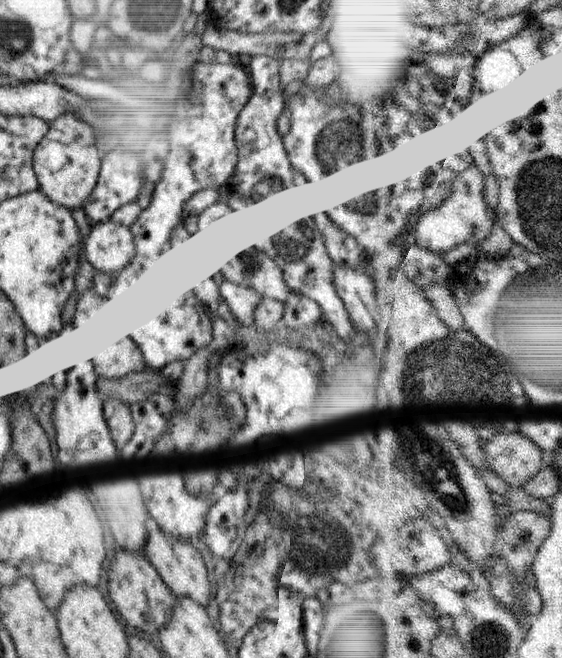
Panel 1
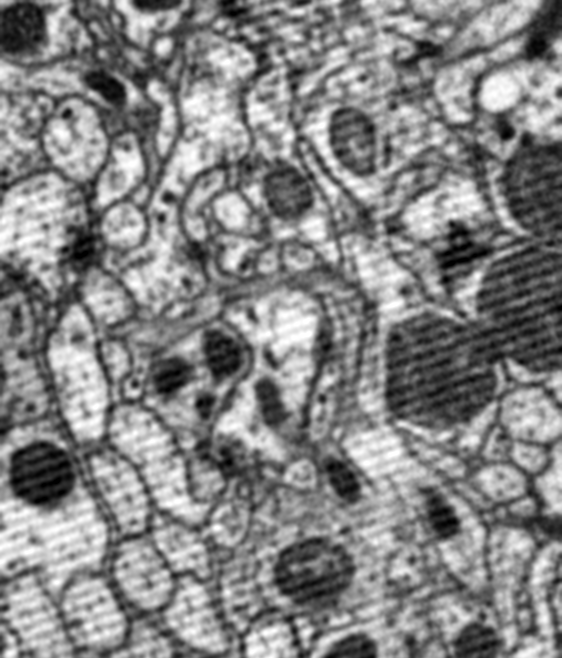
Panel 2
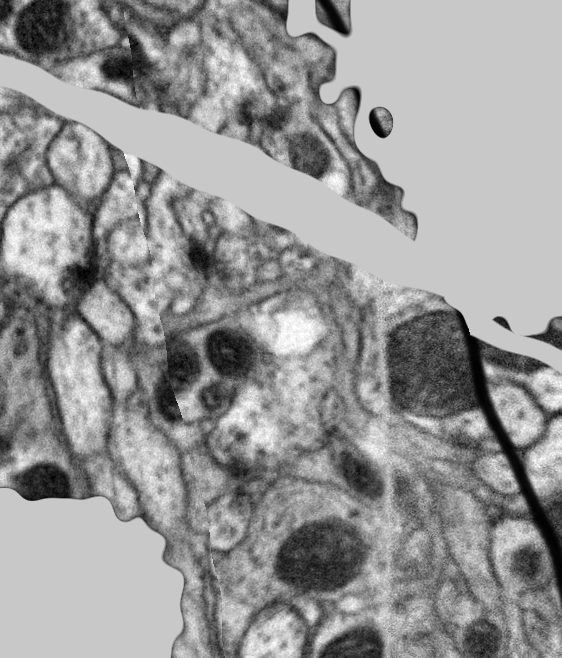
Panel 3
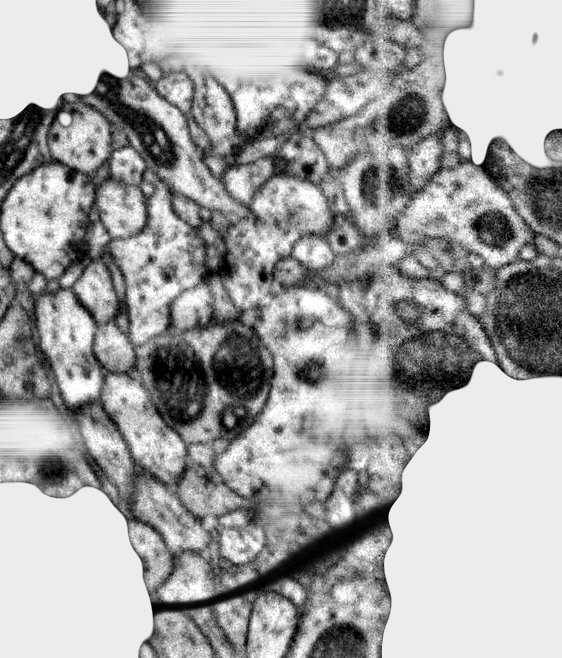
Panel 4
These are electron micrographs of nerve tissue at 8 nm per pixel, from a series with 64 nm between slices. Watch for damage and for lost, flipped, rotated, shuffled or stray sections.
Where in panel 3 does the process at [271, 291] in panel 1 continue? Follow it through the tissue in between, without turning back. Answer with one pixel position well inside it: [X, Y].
[229, 214]

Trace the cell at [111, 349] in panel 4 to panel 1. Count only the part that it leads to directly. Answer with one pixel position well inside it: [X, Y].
[120, 419]

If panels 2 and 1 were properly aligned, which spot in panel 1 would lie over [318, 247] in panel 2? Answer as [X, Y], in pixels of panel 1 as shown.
[321, 295]

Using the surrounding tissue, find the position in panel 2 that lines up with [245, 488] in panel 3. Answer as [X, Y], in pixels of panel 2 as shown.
[245, 492]

